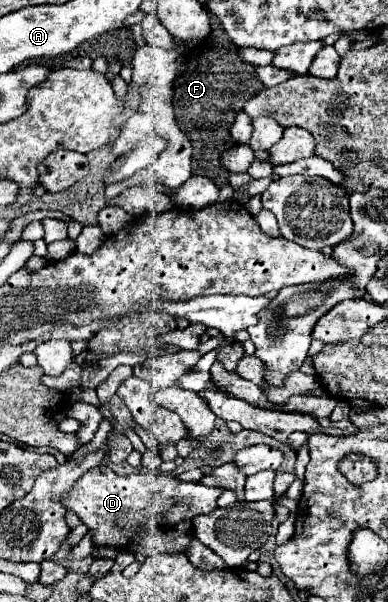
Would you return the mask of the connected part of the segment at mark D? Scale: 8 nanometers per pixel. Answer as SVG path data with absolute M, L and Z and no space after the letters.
M98 465L84 473L72 489L66 493L66 497L60 497L60 501L66 511L74 511L80 521L88 527L88 533L92 535L92 543L98 547L116 547L118 551L130 551L130 553L142 553L142 555L158 555L158 553L186 553L190 545L190 535L194 531L192 519L196 515L212 513L218 505L218 497L222 495L222 489L206 487L202 483L186 483L178 481L172 475L164 473L134 473L134 475L116 475L110 467Z

